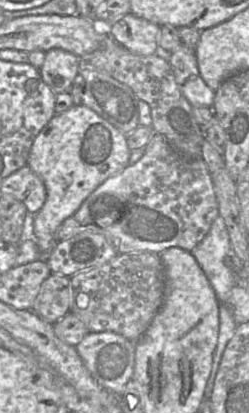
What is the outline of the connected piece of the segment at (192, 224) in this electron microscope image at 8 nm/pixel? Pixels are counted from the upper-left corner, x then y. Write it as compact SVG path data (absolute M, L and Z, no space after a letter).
M155 133L145 146L143 156L135 164L128 165L105 180L73 215L63 221L55 240L57 243L82 232L91 232L102 234L118 254L141 251L160 254L170 247L180 247L191 252L207 235L219 215L212 177L202 157L185 157L163 135Z

